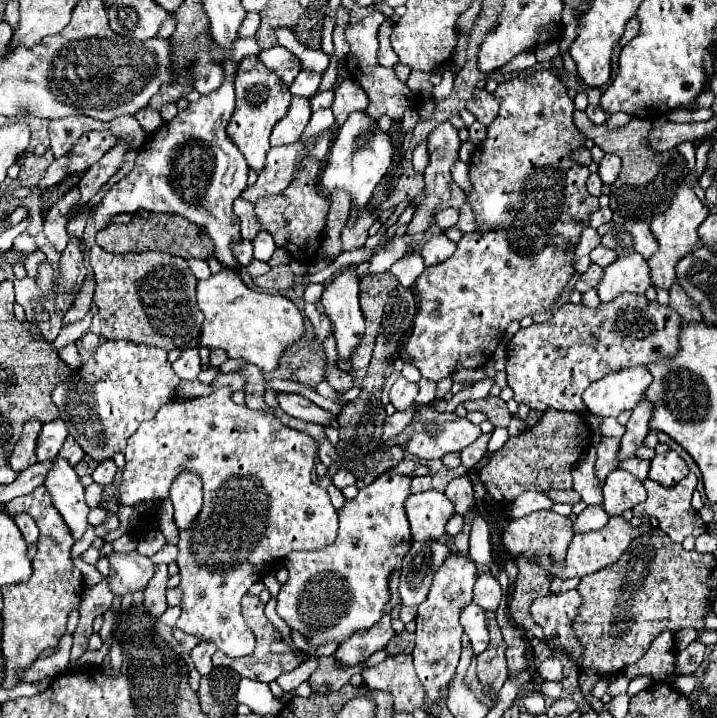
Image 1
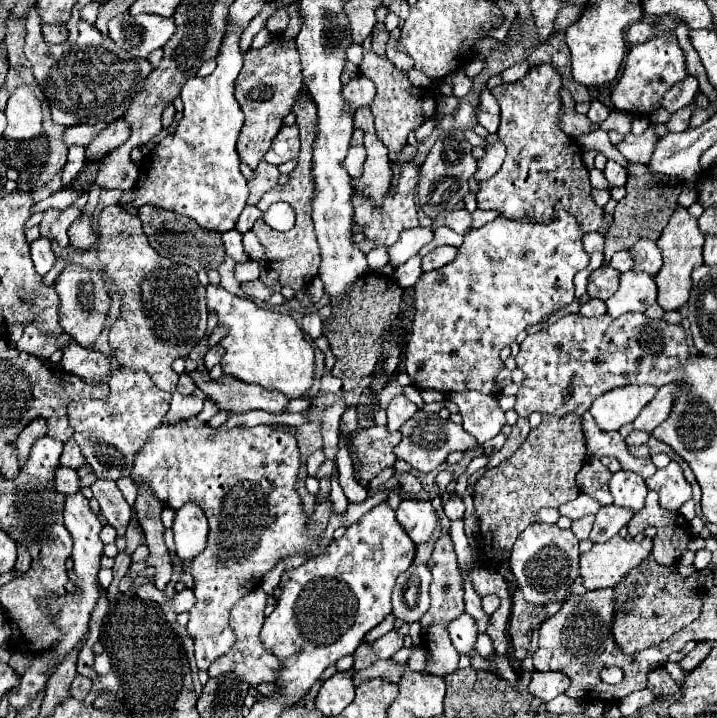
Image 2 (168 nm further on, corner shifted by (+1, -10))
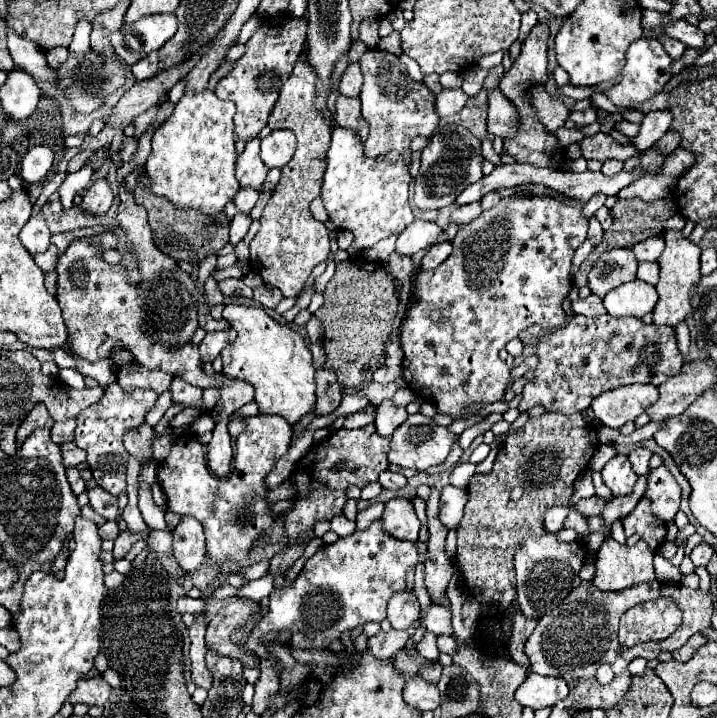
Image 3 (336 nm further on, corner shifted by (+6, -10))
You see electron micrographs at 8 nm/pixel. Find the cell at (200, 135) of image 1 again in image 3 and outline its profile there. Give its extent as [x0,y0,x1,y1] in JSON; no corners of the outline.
[145,88,239,216]

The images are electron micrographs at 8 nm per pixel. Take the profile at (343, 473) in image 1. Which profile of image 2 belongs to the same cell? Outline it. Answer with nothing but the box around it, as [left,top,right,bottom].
[336,430,368,504]

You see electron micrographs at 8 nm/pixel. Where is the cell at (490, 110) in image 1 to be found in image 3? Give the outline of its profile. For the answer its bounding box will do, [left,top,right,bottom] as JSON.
[487,88,515,138]

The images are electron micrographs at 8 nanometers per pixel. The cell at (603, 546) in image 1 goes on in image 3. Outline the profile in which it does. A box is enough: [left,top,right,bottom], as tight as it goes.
[593,538,655,590]

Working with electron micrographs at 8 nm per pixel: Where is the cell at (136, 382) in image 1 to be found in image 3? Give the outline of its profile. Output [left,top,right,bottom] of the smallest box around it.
[75,382,159,496]

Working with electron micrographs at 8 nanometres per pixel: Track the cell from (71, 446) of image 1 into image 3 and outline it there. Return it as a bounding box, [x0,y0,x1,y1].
[61,442,85,468]

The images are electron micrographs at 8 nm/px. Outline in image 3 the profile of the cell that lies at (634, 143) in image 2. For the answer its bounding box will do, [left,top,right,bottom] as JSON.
[581,134,639,160]

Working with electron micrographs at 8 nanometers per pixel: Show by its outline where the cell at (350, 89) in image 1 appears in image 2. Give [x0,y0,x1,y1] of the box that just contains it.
[342,74,376,110]

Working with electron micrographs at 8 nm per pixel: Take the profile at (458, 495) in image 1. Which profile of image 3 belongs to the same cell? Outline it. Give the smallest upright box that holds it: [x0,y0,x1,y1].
[439,486,467,528]

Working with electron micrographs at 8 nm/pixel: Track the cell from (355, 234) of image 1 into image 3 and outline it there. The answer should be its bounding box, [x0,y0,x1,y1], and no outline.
[335,94,369,142]

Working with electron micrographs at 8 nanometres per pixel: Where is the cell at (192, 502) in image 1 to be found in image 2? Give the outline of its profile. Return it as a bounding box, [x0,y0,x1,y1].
[172,502,208,562]

